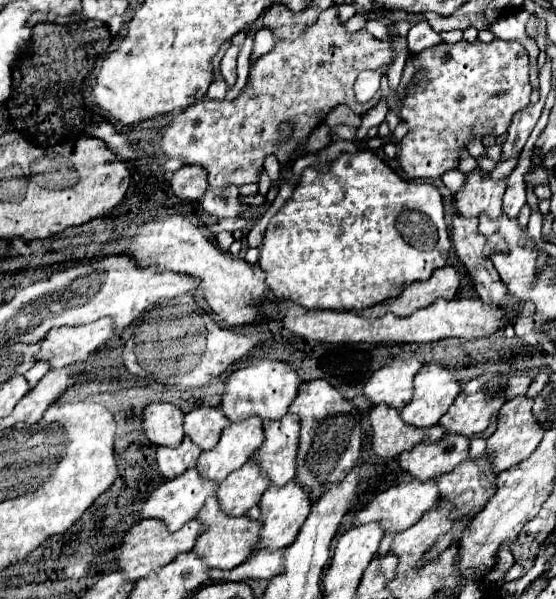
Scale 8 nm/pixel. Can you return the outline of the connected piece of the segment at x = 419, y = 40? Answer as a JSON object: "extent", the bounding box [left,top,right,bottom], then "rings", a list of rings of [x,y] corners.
{"extent":[407,21,443,55],"rings":[[[427,21],[417,23],[417,25],[413,25],[413,27],[409,29],[407,45],[409,45],[411,53],[415,53],[415,55],[421,53],[421,51],[425,51],[425,49],[437,47],[437,45],[441,45],[441,43],[443,43],[441,35],[435,33]]]}

